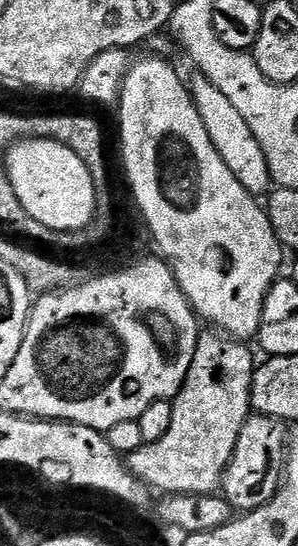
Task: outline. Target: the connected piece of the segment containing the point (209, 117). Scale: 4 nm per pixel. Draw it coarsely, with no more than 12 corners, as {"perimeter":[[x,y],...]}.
{"perimeter":[[201,76],[194,103],[220,160],[269,195],[268,160],[232,100]]}

